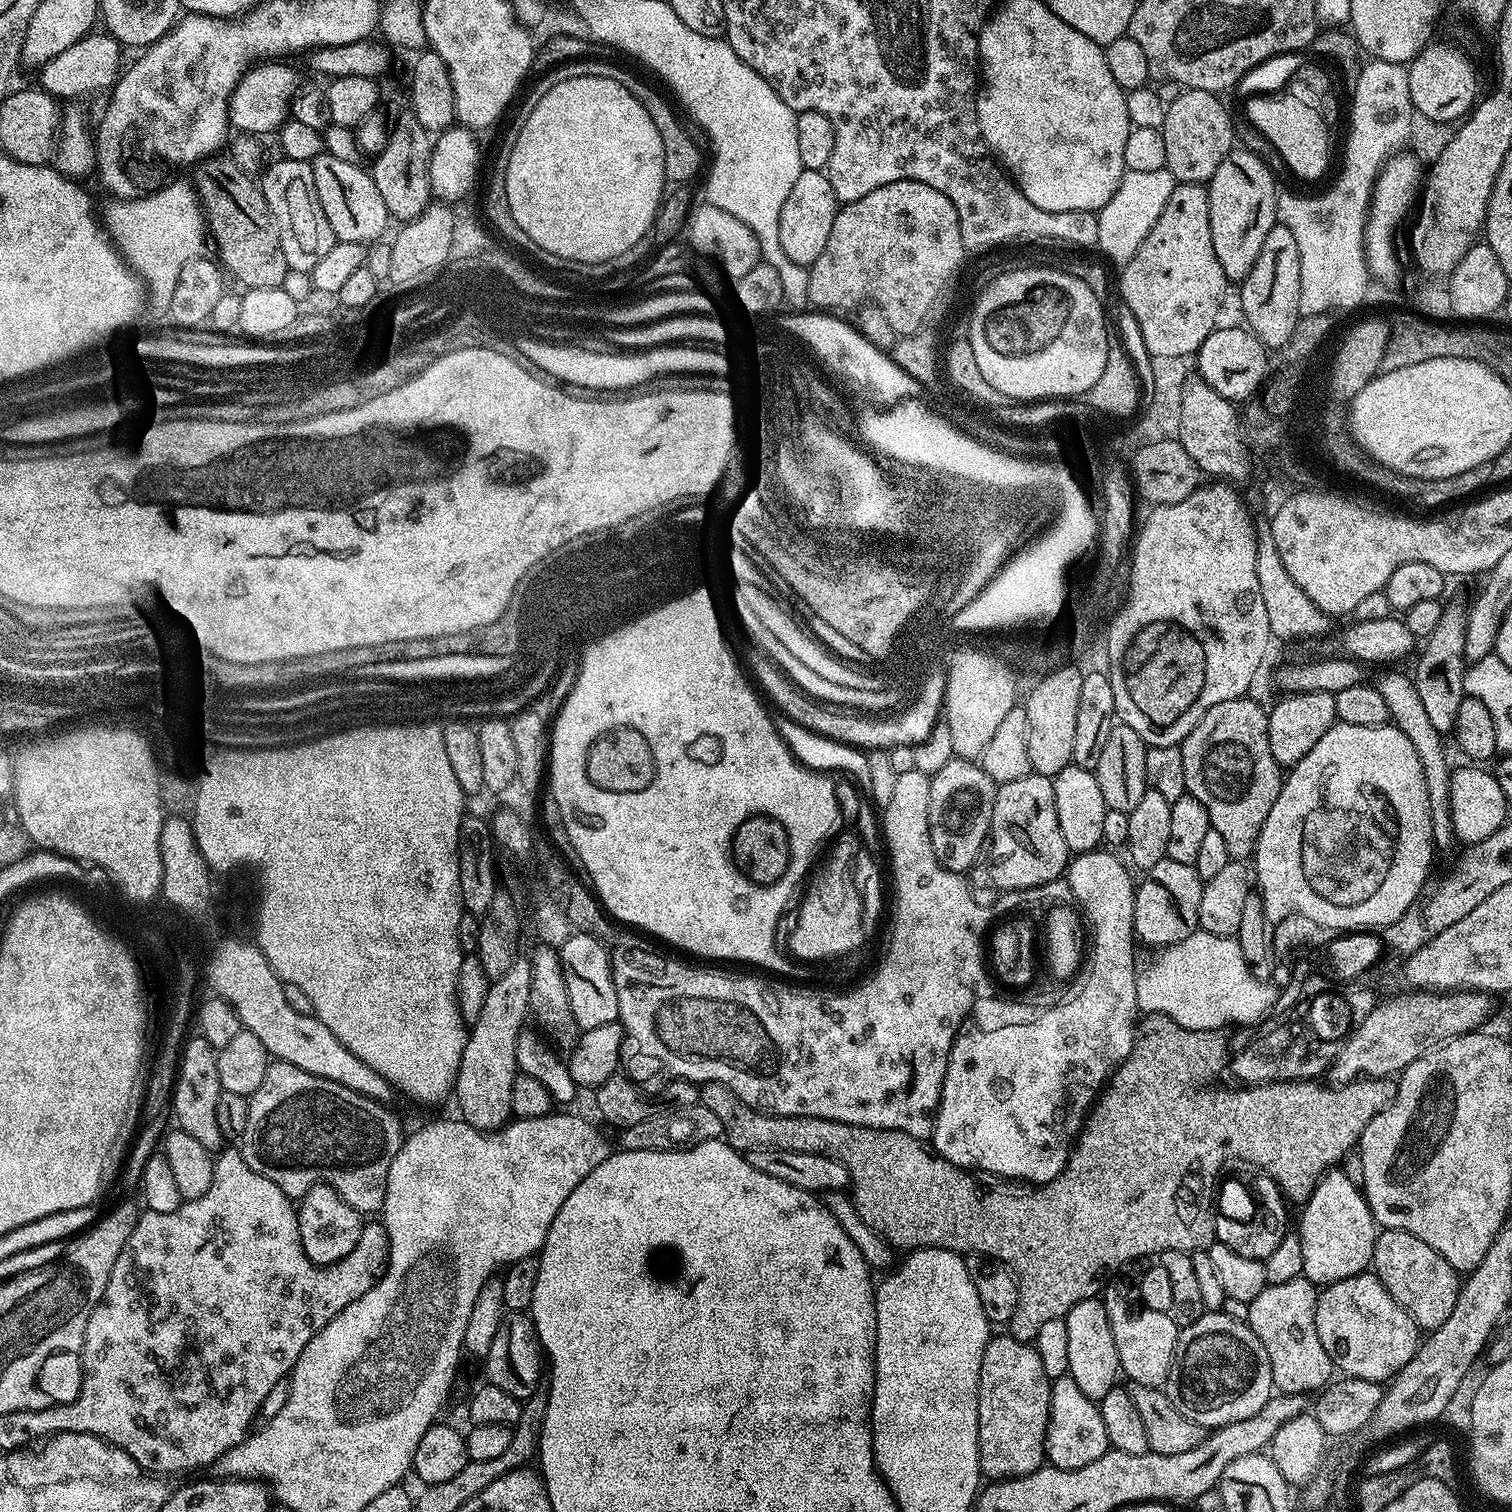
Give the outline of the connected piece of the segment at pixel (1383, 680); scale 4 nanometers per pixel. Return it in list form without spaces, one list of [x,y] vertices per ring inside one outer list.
[[[1384,670],[1377,680],[1374,680],[1374,687],[1378,694],[1382,694],[1382,698],[1386,698],[1386,710],[1388,711],[1391,723],[1398,729],[1402,730],[1402,734],[1406,734],[1406,738],[1410,738],[1410,742],[1414,746],[1414,750],[1418,753],[1418,762],[1422,762],[1422,778],[1426,782],[1426,794],[1428,795],[1428,813],[1432,819],[1432,835],[1437,841],[1452,840],[1454,833],[1452,831],[1452,815],[1448,810],[1448,786],[1453,769],[1448,768],[1448,760],[1444,757],[1444,740],[1445,737],[1438,730],[1434,730],[1434,722],[1430,722],[1430,717],[1426,714],[1426,710],[1422,707],[1422,698],[1418,698],[1418,690],[1416,689],[1416,681],[1411,675],[1408,676],[1404,672],[1388,672],[1392,670]]]

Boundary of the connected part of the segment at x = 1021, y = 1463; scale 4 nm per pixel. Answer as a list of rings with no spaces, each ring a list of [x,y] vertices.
[[[1011,1334],[993,1335],[982,1354],[982,1370],[978,1382],[978,1450],[980,1470],[993,1481],[1013,1480],[1045,1467],[1044,1443],[1048,1434],[1050,1394],[1052,1386],[1042,1370],[1042,1358],[1038,1358],[1031,1343],[1016,1340]]]

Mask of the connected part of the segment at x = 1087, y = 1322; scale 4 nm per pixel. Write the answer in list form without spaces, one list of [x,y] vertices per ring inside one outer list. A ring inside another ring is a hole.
[[[1093,1298],[1078,1302],[1066,1317],[1066,1334],[1070,1334],[1070,1366],[1068,1375],[1078,1382],[1078,1387],[1086,1398],[1099,1401],[1110,1394],[1110,1390],[1117,1387],[1121,1379],[1118,1350],[1114,1350],[1114,1334],[1110,1330],[1110,1322],[1106,1314],[1103,1299]]]

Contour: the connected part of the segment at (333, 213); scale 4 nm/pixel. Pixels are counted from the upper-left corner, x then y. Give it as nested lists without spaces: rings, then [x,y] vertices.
[[[327,154],[314,157],[310,163],[314,170],[318,202],[322,202],[326,222],[330,222],[330,230],[334,230],[337,241],[365,246],[379,241],[383,237],[380,235],[390,224],[390,217],[378,187],[372,180],[371,171],[363,172],[359,163],[342,162],[342,158],[334,158]]]

